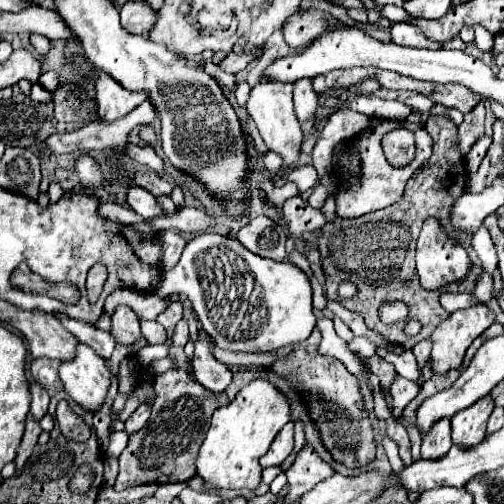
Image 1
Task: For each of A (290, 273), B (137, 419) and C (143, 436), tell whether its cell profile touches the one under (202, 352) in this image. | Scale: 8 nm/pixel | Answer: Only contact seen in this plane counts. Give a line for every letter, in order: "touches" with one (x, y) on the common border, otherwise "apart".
A: touches (209, 336)
B: apart
C: touches (207, 388)

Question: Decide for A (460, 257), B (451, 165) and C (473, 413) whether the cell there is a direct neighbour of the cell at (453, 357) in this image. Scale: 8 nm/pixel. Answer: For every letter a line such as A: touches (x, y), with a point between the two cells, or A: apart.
A: apart
B: touches (438, 324)
C: apart

